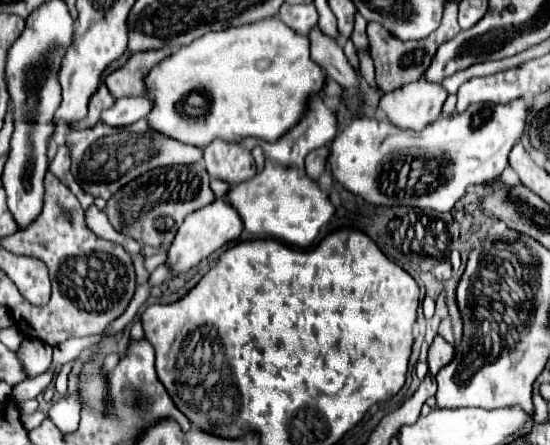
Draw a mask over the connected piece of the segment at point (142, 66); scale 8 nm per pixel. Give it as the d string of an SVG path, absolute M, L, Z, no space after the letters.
M145 50L131 54L127 62L105 76L105 86L113 94L113 98L123 98L123 96L143 96L145 86L143 86L143 74L151 70L155 62L161 62L171 50Z

